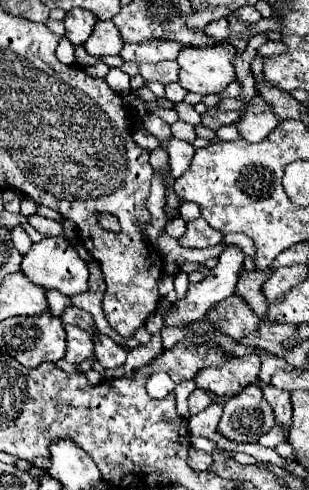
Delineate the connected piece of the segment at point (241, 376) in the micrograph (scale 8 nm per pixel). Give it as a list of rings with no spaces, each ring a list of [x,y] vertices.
[[[250,353],[244,357],[232,357],[222,367],[210,365],[202,369],[194,377],[194,381],[196,381],[196,387],[208,393],[226,397],[226,395],[236,395],[246,385],[258,381],[258,373],[260,373],[260,357]]]

